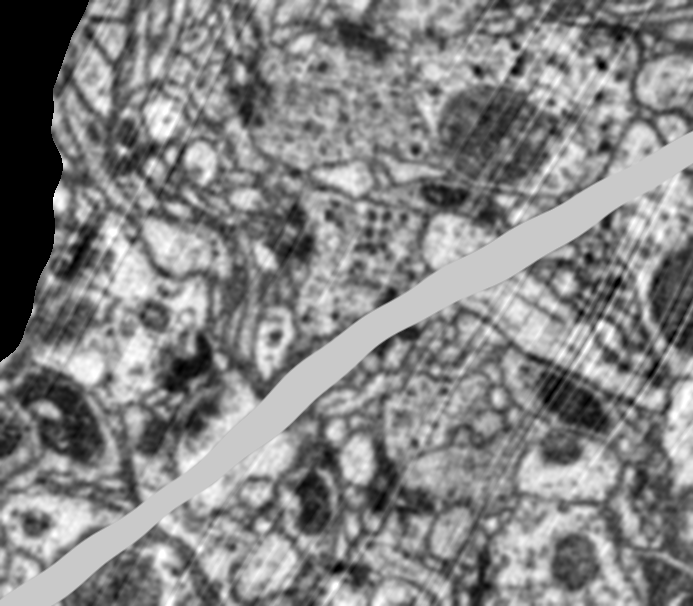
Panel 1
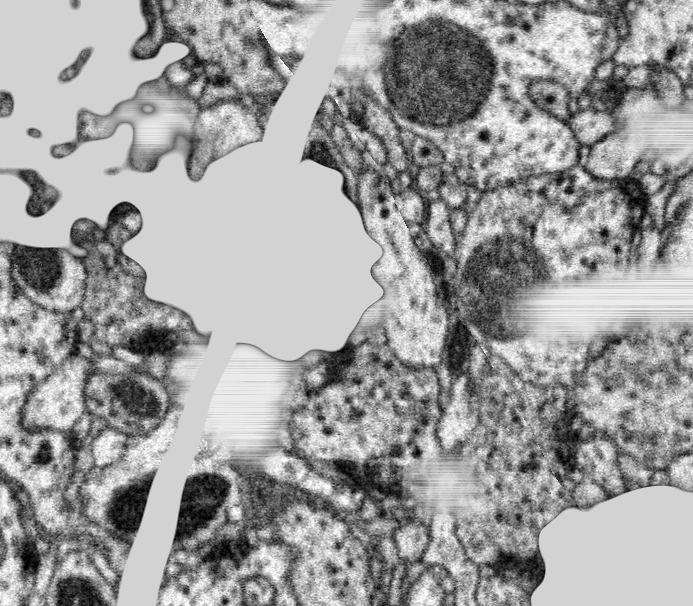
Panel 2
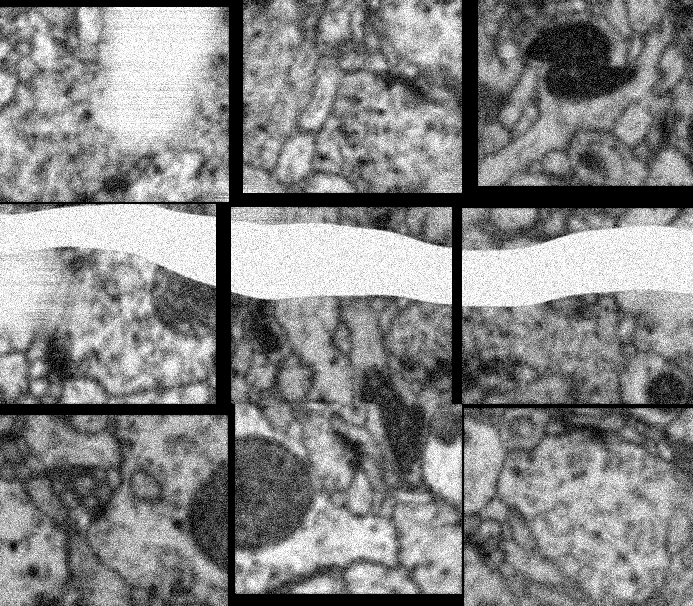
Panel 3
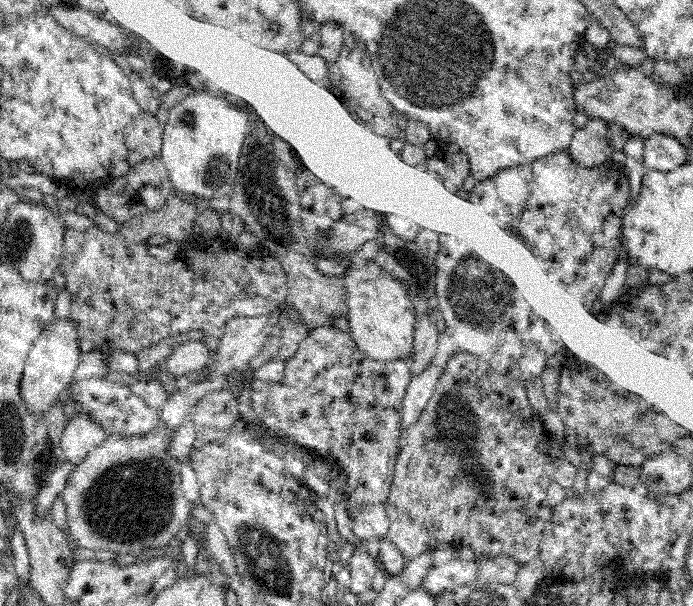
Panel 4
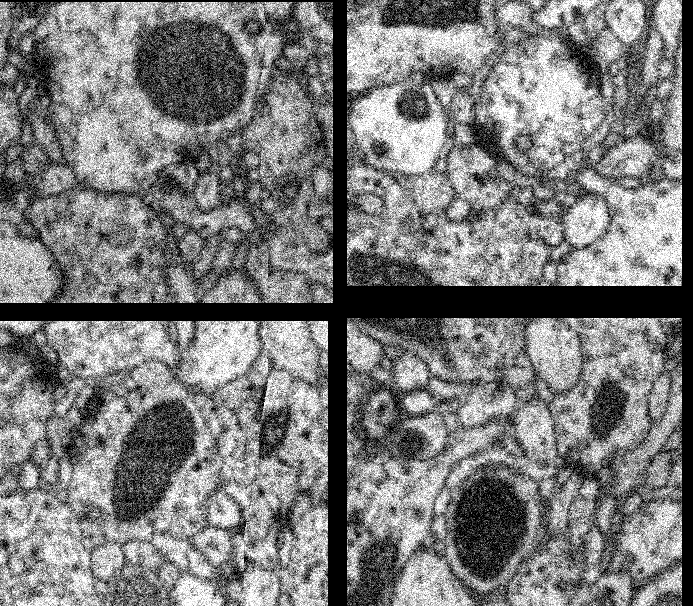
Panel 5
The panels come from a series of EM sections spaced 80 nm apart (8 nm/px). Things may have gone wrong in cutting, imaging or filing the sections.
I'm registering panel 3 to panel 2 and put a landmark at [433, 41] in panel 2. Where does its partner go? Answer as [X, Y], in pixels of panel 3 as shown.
[251, 526]

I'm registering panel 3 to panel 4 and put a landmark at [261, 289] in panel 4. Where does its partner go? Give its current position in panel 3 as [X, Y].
[406, 331]

